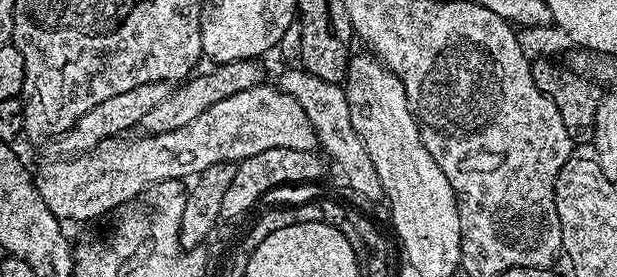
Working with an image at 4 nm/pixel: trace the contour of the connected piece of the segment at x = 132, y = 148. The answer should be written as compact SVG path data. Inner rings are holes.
M264 82L249 90L241 90L241 94L233 94L229 98L217 102L213 106L209 106L209 110L205 110L205 114L197 114L197 118L193 118L193 122L181 126L179 130L169 130L165 134L139 134L136 140L130 140L132 137L127 134L110 136L108 140L102 140L87 152L80 152L77 156L48 159L46 161L48 164L41 165L39 173L36 171L33 176L39 197L61 222L95 220L98 216L105 215L106 212L114 213L124 204L132 203L161 182L166 180L186 181L188 178L198 176L201 170L209 170L209 166L217 166L217 162L226 160L238 162L253 154L261 154L261 150L273 150L274 148L316 151L315 131L309 122L309 114L305 114L305 110L301 110L301 102L297 102L295 96L285 94L283 89L274 83L271 84Z

